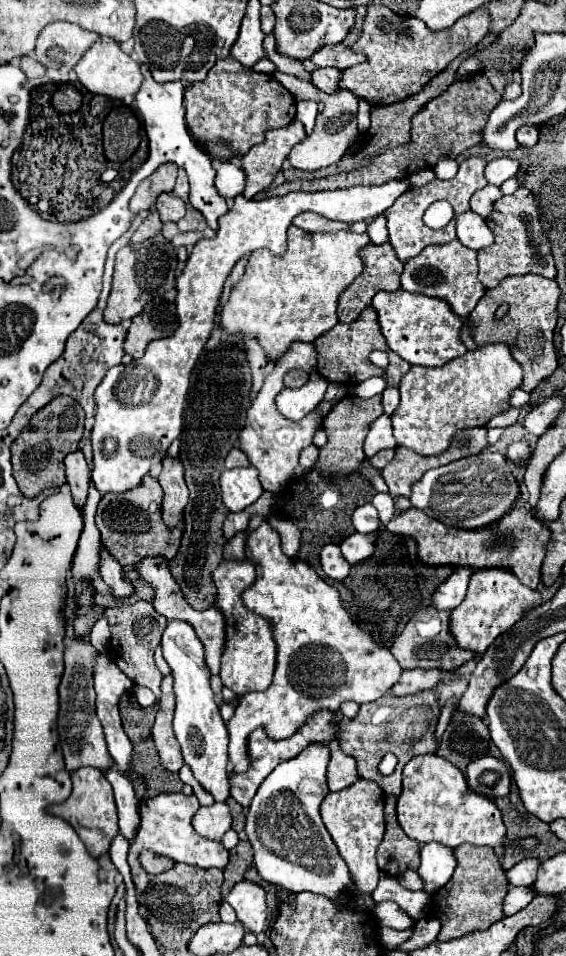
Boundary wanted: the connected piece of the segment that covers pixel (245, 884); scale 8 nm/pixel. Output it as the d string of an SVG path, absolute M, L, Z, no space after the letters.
M240 881L226 895L226 903L236 911L238 921L258 935L266 923L266 897L262 895L262 887L252 881Z

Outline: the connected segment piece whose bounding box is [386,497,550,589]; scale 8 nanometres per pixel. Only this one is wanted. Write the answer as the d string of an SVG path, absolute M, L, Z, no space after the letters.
M518 497L512 505L512 509L502 515L496 523L490 523L490 527L480 529L448 529L444 523L430 519L420 509L410 509L398 517L394 517L386 529L394 535L410 535L418 545L418 559L422 563L430 565L452 565L452 567L472 567L474 571L490 569L490 567L506 567L510 573L514 573L526 587L536 589L542 581L540 569L542 559L546 553L546 543L550 539L550 531L534 519L534 515L528 515L528 507Z

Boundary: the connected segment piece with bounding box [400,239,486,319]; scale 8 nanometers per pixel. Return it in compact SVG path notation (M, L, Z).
M458 239L446 243L446 245L430 245L420 251L414 259L408 259L404 263L404 271L400 275L400 283L404 291L410 293L422 293L428 297L438 297L450 303L452 311L460 317L468 317L470 311L476 307L480 297L486 293L482 283L478 281L478 263L476 263L476 251L464 247Z

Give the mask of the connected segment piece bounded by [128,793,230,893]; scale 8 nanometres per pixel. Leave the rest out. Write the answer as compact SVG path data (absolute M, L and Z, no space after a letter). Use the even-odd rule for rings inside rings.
M162 793L162 795L140 801L142 823L140 823L140 831L138 831L136 839L130 843L130 855L128 855L128 863L132 867L132 881L140 893L148 885L148 873L142 871L142 865L138 861L138 855L144 849L150 849L150 851L170 857L170 859L176 859L176 863L194 865L200 869L210 869L210 867L224 869L228 865L230 853L222 845L222 841L212 841L212 839L200 837L194 831L192 817L196 815L198 809L200 809L200 803L198 803L196 795L184 795L184 793Z

